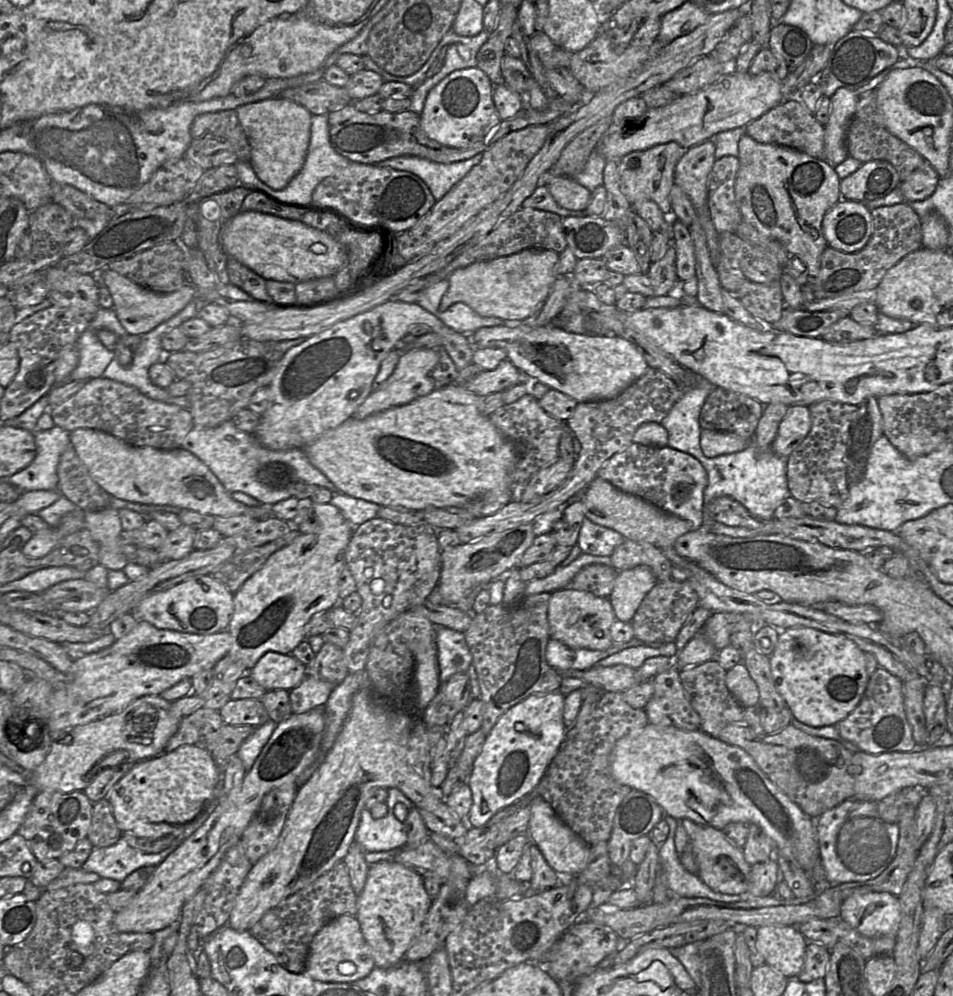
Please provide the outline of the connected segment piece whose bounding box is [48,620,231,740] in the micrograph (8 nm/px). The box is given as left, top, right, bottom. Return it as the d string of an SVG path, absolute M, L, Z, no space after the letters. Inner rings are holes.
M138 620L128 634L112 645L74 659L72 675L53 689L50 698L48 729L52 740L66 729L119 713L140 697L160 695L183 679L213 669L230 647L228 630L208 635L181 633Z

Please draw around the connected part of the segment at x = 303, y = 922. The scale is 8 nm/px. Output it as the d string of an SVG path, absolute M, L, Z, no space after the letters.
M340 861L313 883L266 912L249 932L275 956L284 969L302 974L313 937L327 923L341 915L356 916L357 896L351 886L346 866Z

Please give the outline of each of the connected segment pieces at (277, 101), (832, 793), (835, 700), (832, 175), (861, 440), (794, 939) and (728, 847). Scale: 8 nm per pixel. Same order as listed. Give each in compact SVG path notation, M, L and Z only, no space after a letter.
M281 97L248 103L236 108L236 112L250 144L250 163L256 175L272 189L284 189L304 165L312 114L300 104Z
M745 723L726 725L718 739L748 752L767 777L812 818L816 819L825 811L854 797L855 778L849 773L853 753L836 740L809 735L792 724L773 734L758 735Z
M791 627L780 632L769 656L775 686L793 717L800 722L823 727L837 725L859 704L869 675L866 658L852 640L811 627Z
M746 133L739 141L739 170L735 181L735 199L742 220L753 226L761 235L778 240L790 256L797 256L807 266L807 282L814 295L820 271L821 255L828 246L823 235L824 215L841 200L840 181L834 168L793 148L777 144L759 143Z
M869 396L858 405L848 432L845 466L850 485L863 478L870 451L882 435L883 419L878 398Z
M766 925L757 927L756 946L764 963L786 978L801 972L808 941L793 926Z
M702 826L695 837L690 839L690 848L698 864L698 877L713 891L729 895L744 895L749 889L749 875L751 867L745 860L743 848L736 847L731 843L720 829Z

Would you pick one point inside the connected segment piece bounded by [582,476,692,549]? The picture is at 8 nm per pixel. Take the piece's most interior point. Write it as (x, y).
(636, 519)

